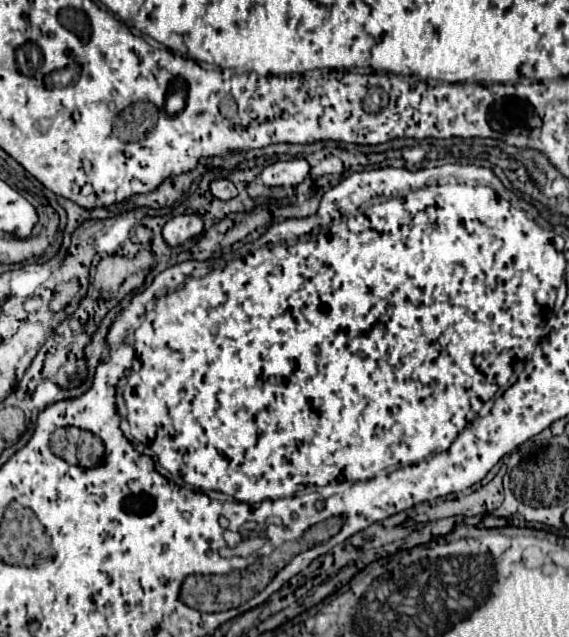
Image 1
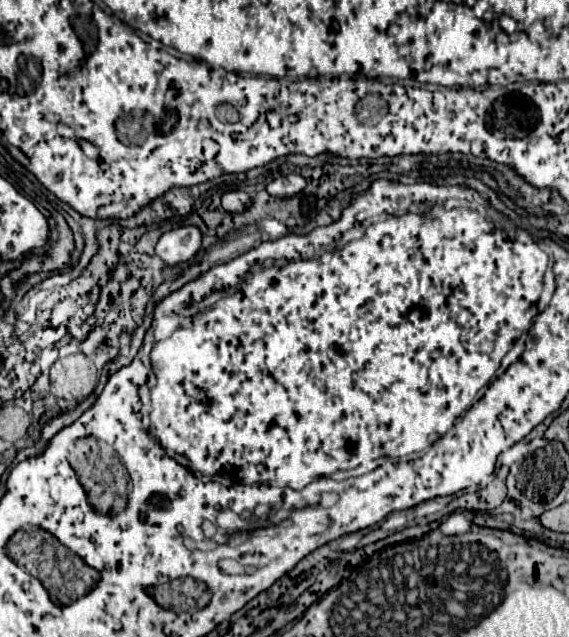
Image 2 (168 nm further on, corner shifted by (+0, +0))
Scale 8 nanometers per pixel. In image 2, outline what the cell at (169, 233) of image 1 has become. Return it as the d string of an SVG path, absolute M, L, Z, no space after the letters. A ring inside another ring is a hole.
M180 226L162 234L156 244L156 254L164 260L164 264L174 266L190 260L202 244L202 232L196 226Z

